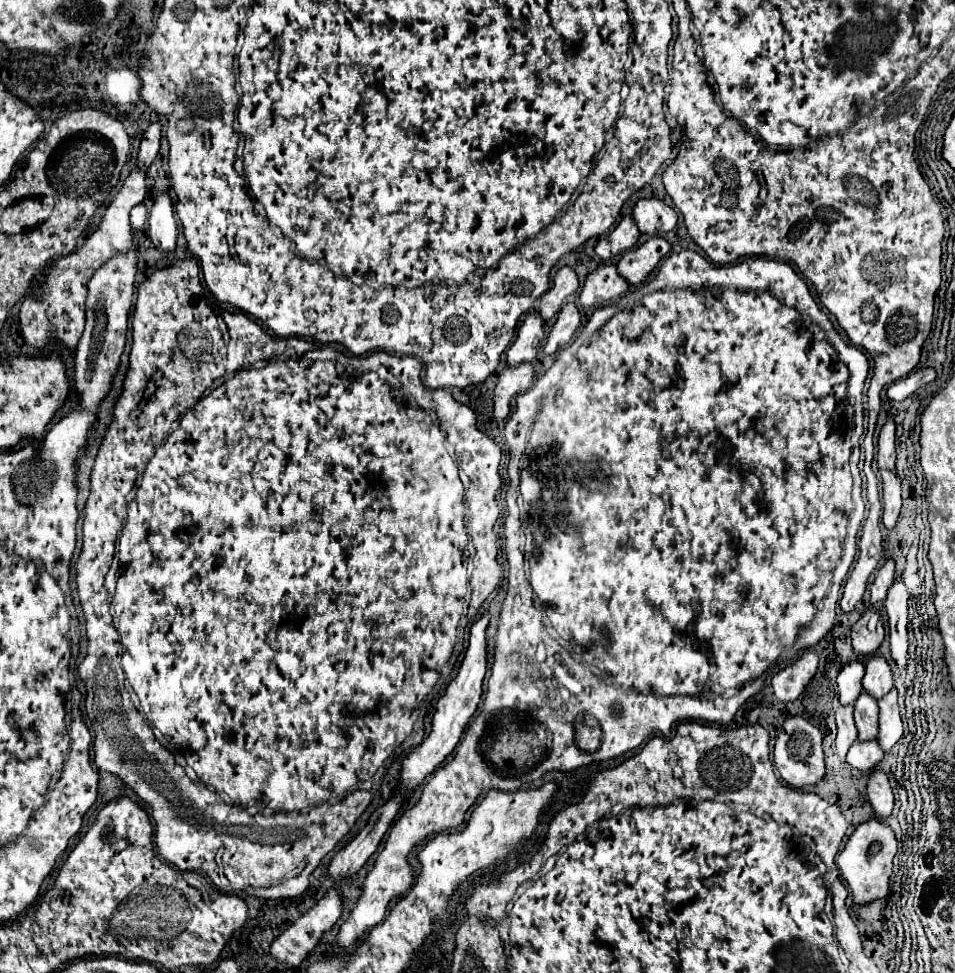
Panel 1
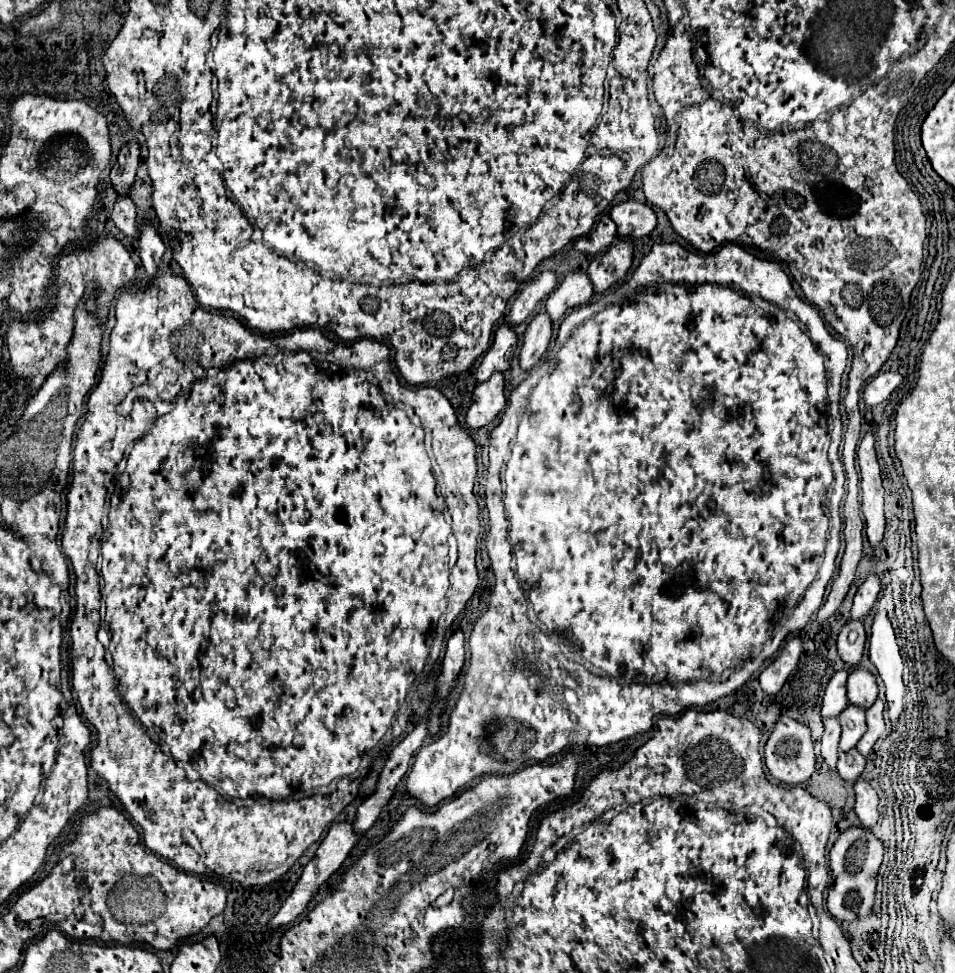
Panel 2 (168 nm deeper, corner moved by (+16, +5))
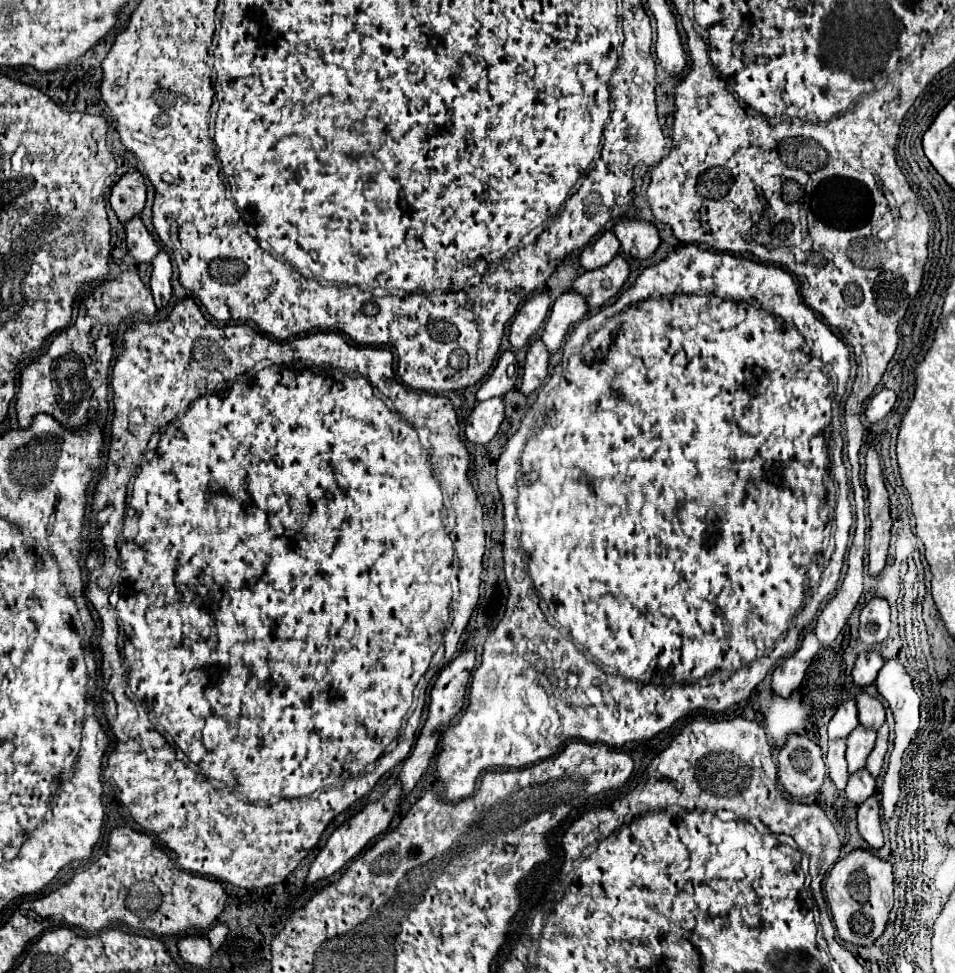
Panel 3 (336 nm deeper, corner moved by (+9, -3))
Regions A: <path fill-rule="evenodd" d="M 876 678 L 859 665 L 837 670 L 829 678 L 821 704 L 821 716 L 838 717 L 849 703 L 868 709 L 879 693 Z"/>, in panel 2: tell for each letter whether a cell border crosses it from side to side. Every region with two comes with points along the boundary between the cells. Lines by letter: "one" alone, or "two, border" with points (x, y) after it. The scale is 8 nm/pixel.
A: two, border (848, 669), (846, 694), (849, 702)

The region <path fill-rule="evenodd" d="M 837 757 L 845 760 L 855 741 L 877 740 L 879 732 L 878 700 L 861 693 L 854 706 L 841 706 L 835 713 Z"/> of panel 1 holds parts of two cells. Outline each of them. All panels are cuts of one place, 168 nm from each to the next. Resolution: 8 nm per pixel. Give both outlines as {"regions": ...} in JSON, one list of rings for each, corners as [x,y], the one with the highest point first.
{"regions":[[[[861,693],[853,706],[854,722],[858,731],[858,741],[877,740],[879,732],[879,705],[878,700]]],[[[841,706],[835,713],[837,736],[835,737],[834,746],[837,757],[841,760],[845,760],[848,750],[857,741],[858,731],[853,714],[853,706]]]]}

